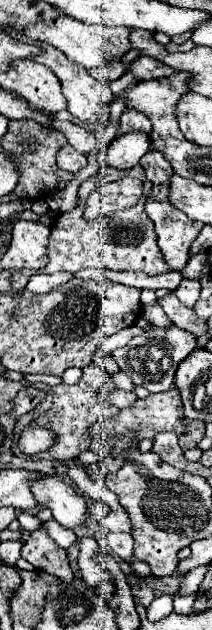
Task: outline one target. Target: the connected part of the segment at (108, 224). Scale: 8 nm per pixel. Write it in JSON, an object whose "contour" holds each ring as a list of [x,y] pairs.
{"contour":[[[108,166],[108,168],[100,168],[94,176],[81,184],[78,190],[78,204],[72,210],[58,214],[52,222],[52,232],[50,232],[50,240],[48,240],[50,260],[48,260],[46,268],[40,272],[46,272],[46,274],[60,272],[60,270],[76,272],[82,268],[104,266],[104,268],[120,270],[120,272],[134,270],[134,272],[144,272],[144,274],[156,276],[156,274],[164,274],[168,270],[166,262],[162,258],[162,252],[156,244],[154,222],[144,212],[144,200],[148,196],[142,196],[134,208],[116,212],[114,216],[102,216],[92,222],[84,218],[84,207],[88,196],[96,190],[97,186],[102,183],[114,182],[119,177],[128,174],[127,170],[118,170]]]}

